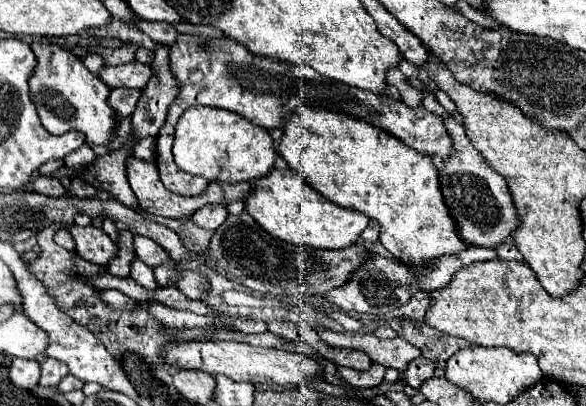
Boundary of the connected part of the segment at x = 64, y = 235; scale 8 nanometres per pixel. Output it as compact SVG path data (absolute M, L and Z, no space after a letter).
M59 228L57 232L55 232L55 242L59 244L59 246L63 246L65 250L73 250L73 236L71 236L71 232L67 230L67 228Z

